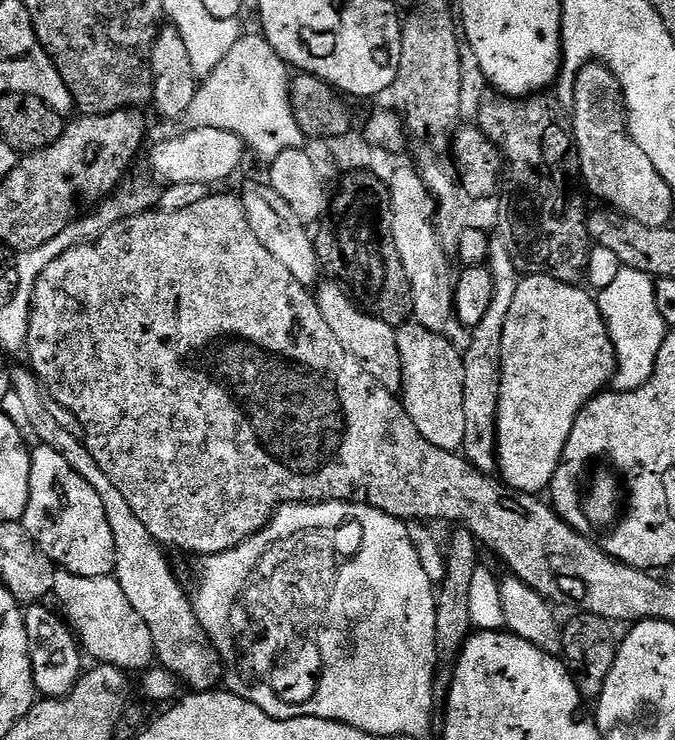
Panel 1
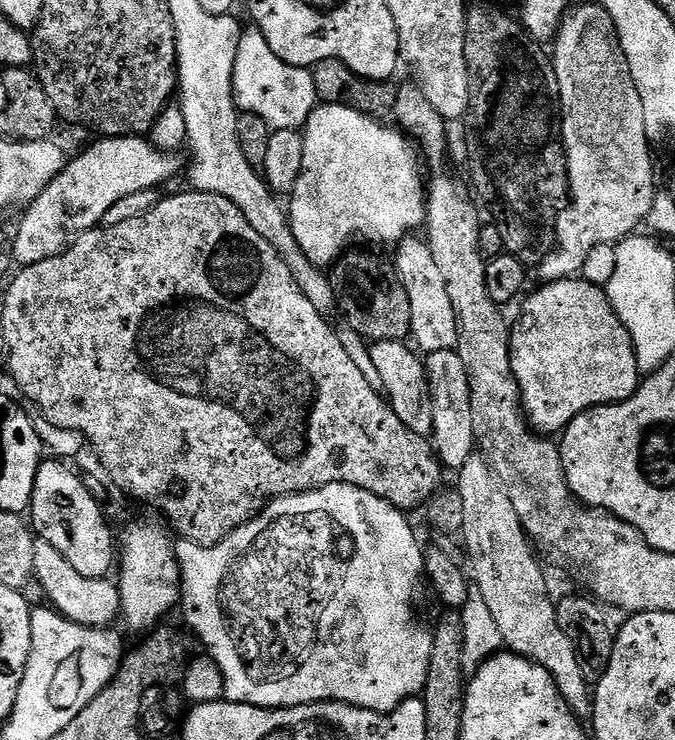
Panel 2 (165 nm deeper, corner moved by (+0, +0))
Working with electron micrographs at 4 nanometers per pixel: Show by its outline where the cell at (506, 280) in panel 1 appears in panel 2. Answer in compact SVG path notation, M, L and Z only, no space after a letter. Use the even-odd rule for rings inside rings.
M479 454L471 456L466 466L459 468L457 476L460 477L454 481L454 487L462 498L462 541L468 547L468 560L472 563L470 576L474 581L475 591L486 598L486 606L490 606L490 614L494 614L498 630L502 630L504 648L515 652L517 656L525 656L533 664L542 665L554 678L561 698L566 701L572 713L577 718L591 717L594 696L590 691L590 681L582 674L582 666L570 638L566 638L566 634L558 626L556 604L548 593L548 584L544 581L544 572L540 569L539 562L536 561L537 553L529 541L528 533L520 525L518 514L514 514L514 502L510 502L510 494L487 460Z

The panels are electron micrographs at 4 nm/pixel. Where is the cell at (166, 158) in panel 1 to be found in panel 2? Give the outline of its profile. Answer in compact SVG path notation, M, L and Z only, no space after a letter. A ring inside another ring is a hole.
M109 136L97 141L81 156L72 156L36 200L23 209L24 217L14 228L14 258L20 268L29 268L62 254L77 236L101 225L106 210L118 198L138 194L138 190L159 189L171 176L179 172L181 175L180 156L160 152L144 136Z

